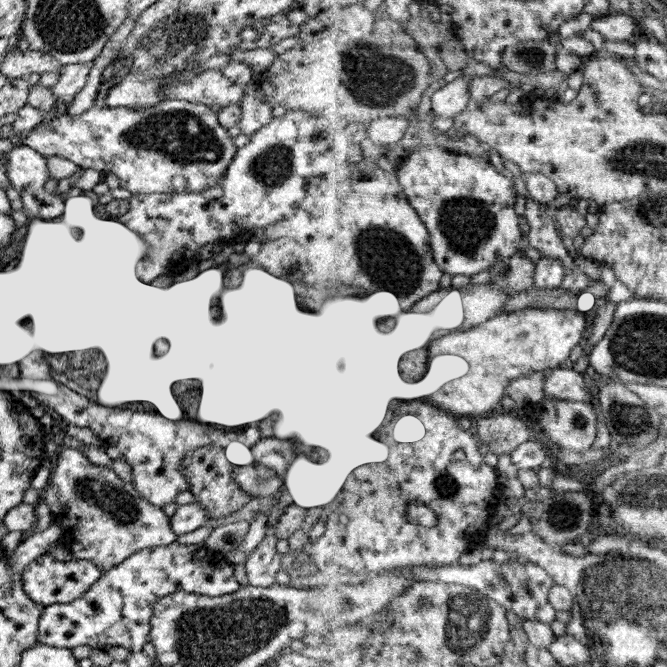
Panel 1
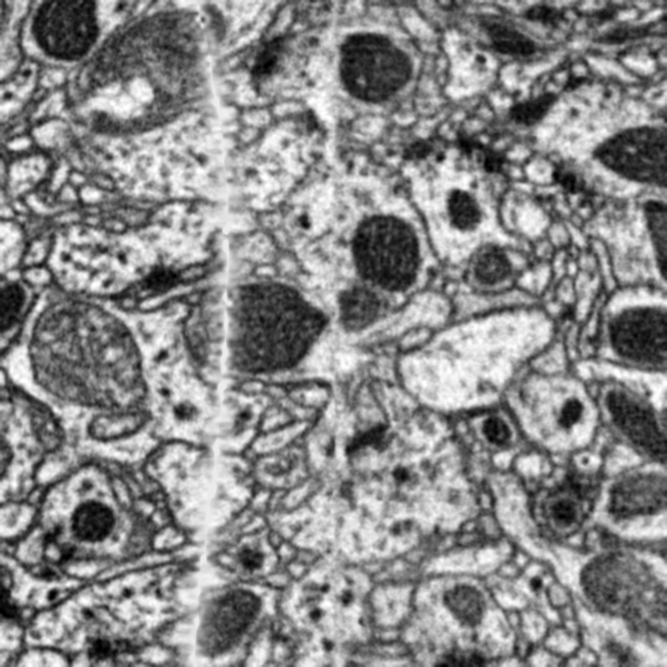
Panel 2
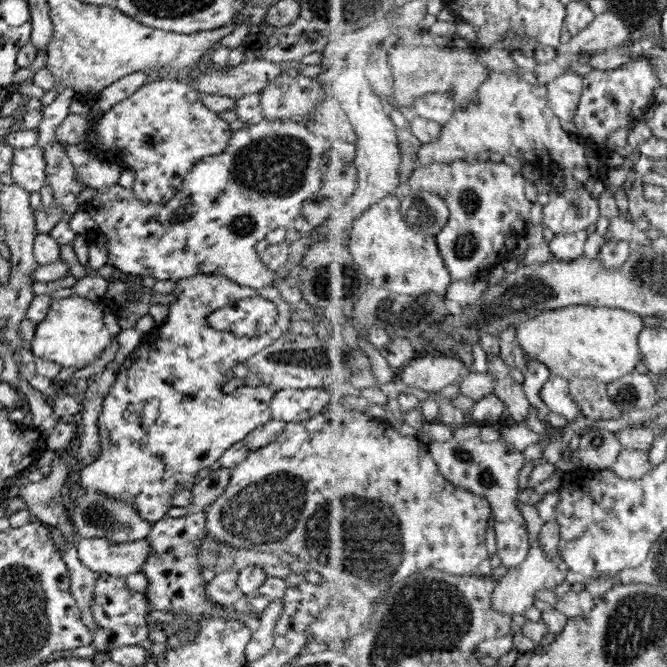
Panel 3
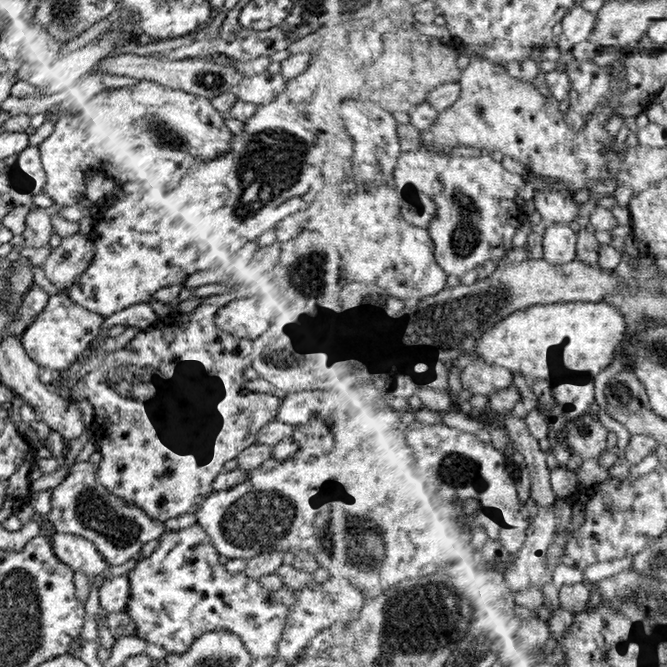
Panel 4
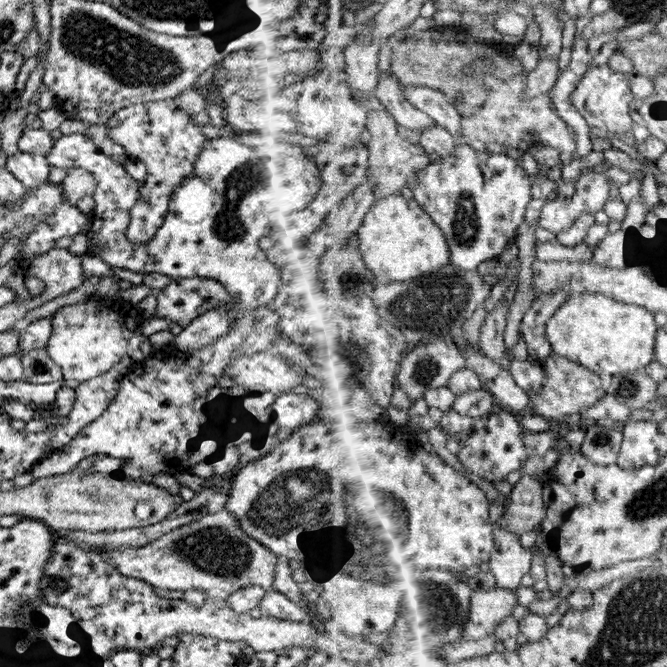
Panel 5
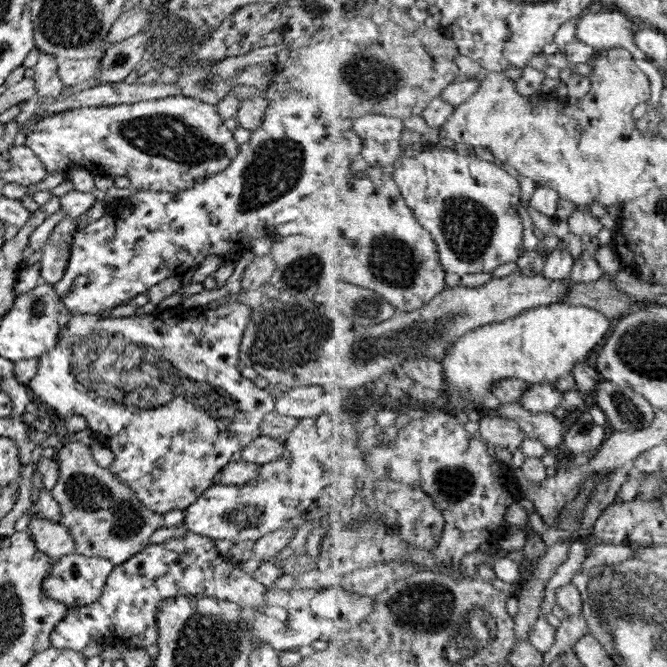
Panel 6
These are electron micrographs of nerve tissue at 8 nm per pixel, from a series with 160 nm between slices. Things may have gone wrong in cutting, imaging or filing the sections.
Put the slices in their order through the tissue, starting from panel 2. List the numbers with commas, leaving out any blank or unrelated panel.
2, 1, 6, 4, 3, 5

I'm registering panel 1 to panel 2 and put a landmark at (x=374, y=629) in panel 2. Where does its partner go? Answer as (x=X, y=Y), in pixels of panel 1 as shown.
(x=374, y=636)

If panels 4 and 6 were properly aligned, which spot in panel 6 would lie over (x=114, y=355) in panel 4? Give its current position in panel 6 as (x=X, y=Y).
(x=110, y=351)

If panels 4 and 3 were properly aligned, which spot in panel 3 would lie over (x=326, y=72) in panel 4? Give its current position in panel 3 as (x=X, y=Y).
(x=330, y=76)

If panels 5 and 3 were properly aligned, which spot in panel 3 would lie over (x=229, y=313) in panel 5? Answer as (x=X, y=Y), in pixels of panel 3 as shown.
(x=228, y=308)

